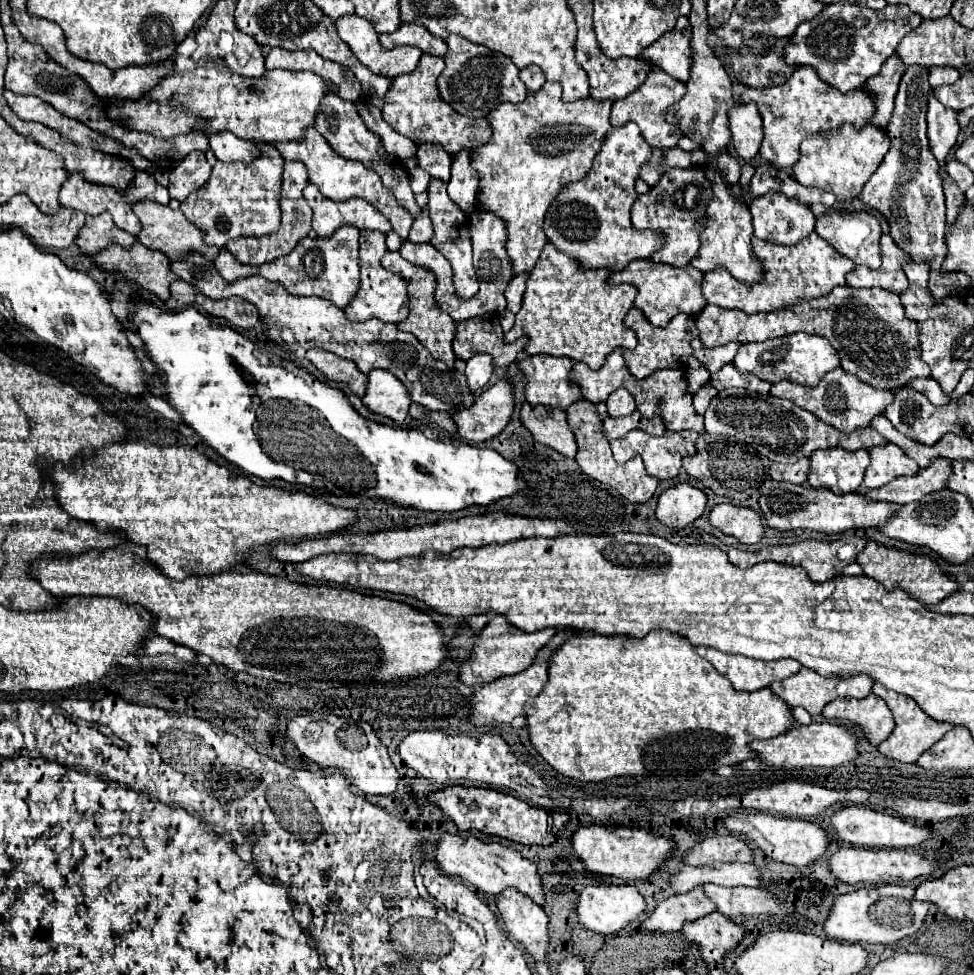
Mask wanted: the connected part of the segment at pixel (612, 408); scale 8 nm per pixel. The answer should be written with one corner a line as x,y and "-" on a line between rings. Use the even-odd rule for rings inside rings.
617,389
611,397
607,397
607,411
611,417
625,417
635,411
635,399
627,393
627,389

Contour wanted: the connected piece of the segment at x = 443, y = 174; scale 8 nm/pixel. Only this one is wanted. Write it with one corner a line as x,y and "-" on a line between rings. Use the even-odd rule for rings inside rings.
435,143
419,145
417,159
419,159
419,167
427,171
431,177
449,181
449,167
451,167
453,157
441,145
435,145

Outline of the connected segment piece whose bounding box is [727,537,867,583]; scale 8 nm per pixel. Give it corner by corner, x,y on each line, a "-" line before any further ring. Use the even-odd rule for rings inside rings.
847,537
847,539
839,539
839,541
813,541
813,539
809,539
809,541
801,541
801,543
793,543
793,545
771,545
771,547
763,547
761,551
745,551
745,549
737,549
737,547
729,547
727,555
729,555
729,561
741,569
747,569
747,567
761,563
761,561
801,565
813,581
823,583
823,581
837,577
845,565
855,563
855,557
863,551
865,543
867,543
865,537

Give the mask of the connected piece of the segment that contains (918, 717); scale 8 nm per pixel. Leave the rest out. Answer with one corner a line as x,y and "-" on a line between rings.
873,685
873,693
877,697
881,697
889,705
889,709
891,709
891,713
895,717
893,733
879,745
879,751
883,755
891,757
891,759
897,759
901,763
915,763
923,751
927,751
951,727
955,727
955,725
951,725
947,721
935,721
935,719
927,717
927,713
923,713
923,709
919,709
919,705
915,705
915,701
911,701
909,697
903,697
901,693
891,693
889,689
883,689
883,685

